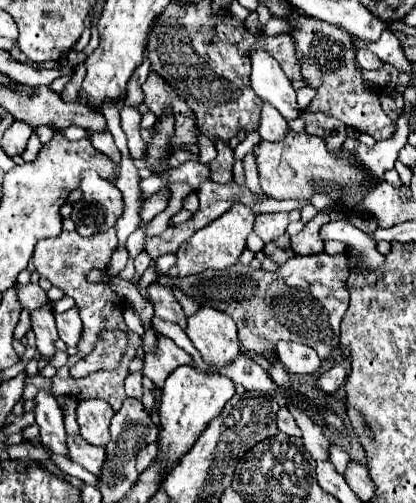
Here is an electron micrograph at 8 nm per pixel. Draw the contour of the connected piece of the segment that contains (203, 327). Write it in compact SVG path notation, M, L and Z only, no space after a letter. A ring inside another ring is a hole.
M199 306L199 310L187 318L185 332L203 354L205 362L217 368L229 364L239 352L237 326L233 318L221 314L221 310Z

